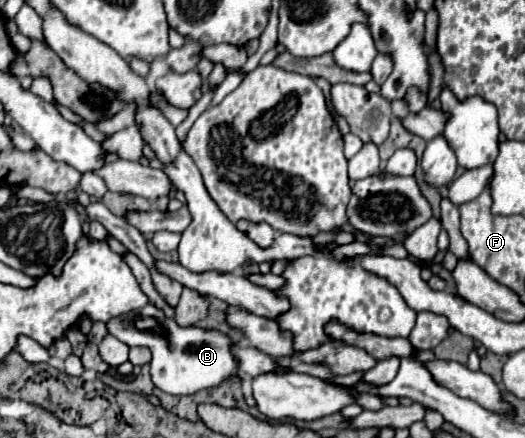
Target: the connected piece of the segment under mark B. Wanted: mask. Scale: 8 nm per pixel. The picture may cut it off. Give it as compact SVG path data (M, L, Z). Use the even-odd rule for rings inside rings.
M146 305L146 307L142 307L138 313L130 313L130 315L126 315L126 317L116 317L114 321L108 321L108 331L110 331L110 335L118 337L120 341L124 341L124 343L126 343L126 345L130 345L130 347L134 347L134 345L144 345L144 347L148 347L148 349L152 351L150 373L152 373L152 381L154 381L154 385L156 385L156 387L160 387L162 391L166 391L166 393L170 393L170 395L194 395L194 393L196 393L196 391L200 391L200 389L210 389L210 387L216 387L216 385L220 385L224 379L228 379L228 377L232 377L232 375L236 375L234 357L232 357L232 353L230 353L230 345L232 345L232 341L230 341L228 337L224 337L224 335L220 335L220 333L216 333L216 331L204 331L204 329L198 329L198 327L180 327L174 319L164 317L164 313L162 313L160 309L156 309L154 305ZM138 313L140 313L140 317L154 317L154 319L158 319L158 321L160 321L160 325L166 329L166 335L158 335L158 333L154 333L154 331L140 331L140 329L136 329L136 327L134 327L134 319L136 319L136 315L138 315Z

